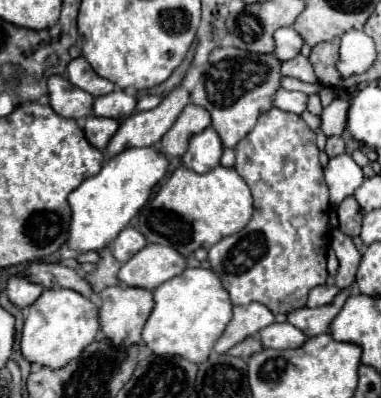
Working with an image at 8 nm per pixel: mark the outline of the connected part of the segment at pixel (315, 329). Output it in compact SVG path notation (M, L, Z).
M344 289L330 305L322 305L322 307L316 307L316 309L302 307L302 309L292 311L288 315L288 323L298 327L300 331L304 331L308 337L322 335L322 333L328 331L332 319L338 315L338 311L342 309L346 299L348 299L348 289Z

